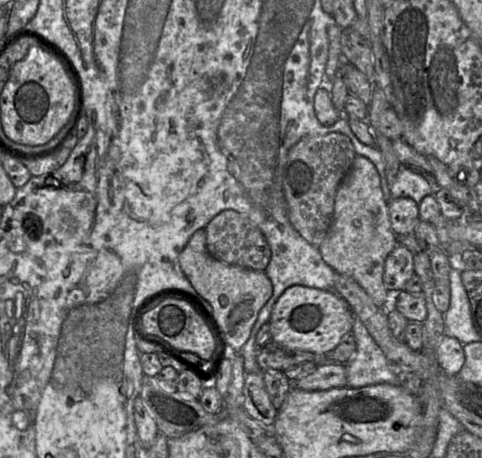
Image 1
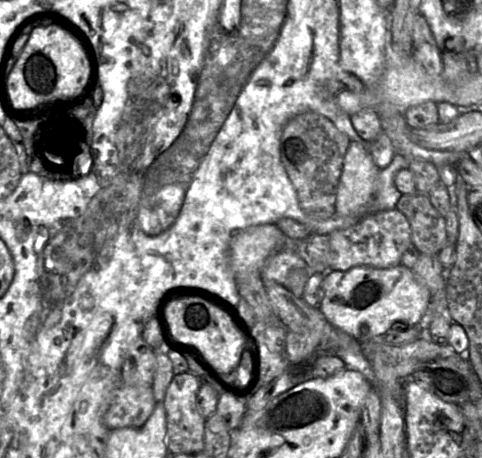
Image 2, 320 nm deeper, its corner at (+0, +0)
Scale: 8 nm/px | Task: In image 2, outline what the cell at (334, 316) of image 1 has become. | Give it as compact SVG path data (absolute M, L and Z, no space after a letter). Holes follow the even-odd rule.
M399 264L397 266L391 267L391 268L375 268L371 266L356 266L353 268L350 268L345 271L328 271L325 274L325 277L323 278L322 282L322 292L323 297L318 305L320 311L323 313L327 321L337 328L338 330L341 330L358 341L361 341L363 339L368 339L376 336L382 336L386 331L389 331L391 329L396 329L394 326L401 322L401 323L408 323L410 325L412 324L419 324L419 322L422 320L424 315L426 314L429 303L430 303L430 292L423 284L421 284L415 277L414 272L412 269L405 267L402 264Z

